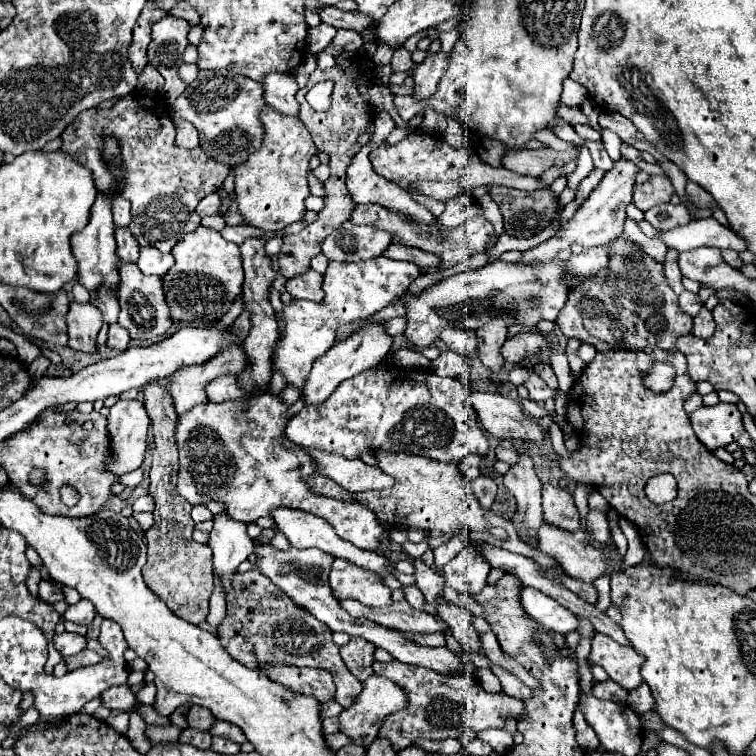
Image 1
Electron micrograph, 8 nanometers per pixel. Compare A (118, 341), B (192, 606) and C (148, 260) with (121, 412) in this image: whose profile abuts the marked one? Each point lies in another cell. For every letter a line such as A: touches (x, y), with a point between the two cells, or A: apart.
A: apart
B: touches (147, 414)
C: apart

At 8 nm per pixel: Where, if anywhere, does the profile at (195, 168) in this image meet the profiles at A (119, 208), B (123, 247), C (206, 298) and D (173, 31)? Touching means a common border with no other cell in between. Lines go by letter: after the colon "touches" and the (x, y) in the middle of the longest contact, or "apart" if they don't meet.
A: touches (130, 208)
B: touches (134, 237)
C: touches (183, 237)
D: touches (164, 98)

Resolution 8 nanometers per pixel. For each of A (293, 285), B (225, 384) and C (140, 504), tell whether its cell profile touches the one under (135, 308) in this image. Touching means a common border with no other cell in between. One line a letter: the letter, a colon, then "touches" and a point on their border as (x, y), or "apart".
A: apart
B: apart
C: apart

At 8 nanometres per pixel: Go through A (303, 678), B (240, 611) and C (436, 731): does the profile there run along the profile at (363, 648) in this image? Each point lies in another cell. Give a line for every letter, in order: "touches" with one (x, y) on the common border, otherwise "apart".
A: apart
B: touches (348, 668)
C: touches (372, 667)

